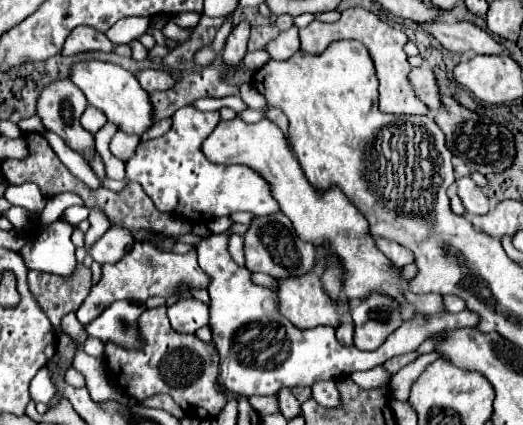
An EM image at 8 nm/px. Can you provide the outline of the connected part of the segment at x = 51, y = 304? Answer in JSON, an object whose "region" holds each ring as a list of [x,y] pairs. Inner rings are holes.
{"region":[[[83,263],[77,264],[70,278],[62,278],[56,274],[44,274],[44,272],[28,272],[28,286],[48,316],[57,336],[61,332],[63,316],[77,311],[88,296],[91,280],[91,269]]]}

